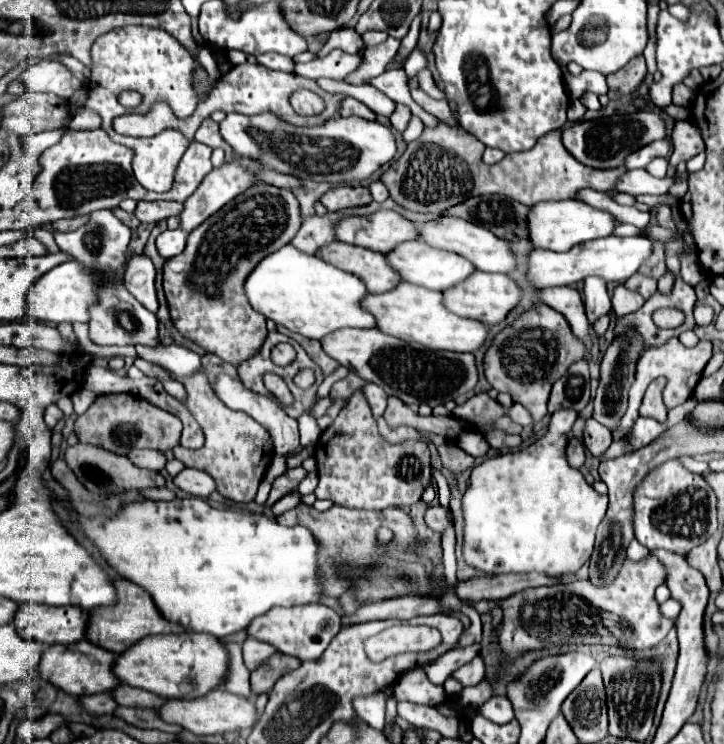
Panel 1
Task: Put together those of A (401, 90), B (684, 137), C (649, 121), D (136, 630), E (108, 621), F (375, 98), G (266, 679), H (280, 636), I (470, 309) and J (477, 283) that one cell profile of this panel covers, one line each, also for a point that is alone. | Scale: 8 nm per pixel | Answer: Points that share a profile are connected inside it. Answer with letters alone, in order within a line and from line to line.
A
B
C
D E
F
G
H
I J

